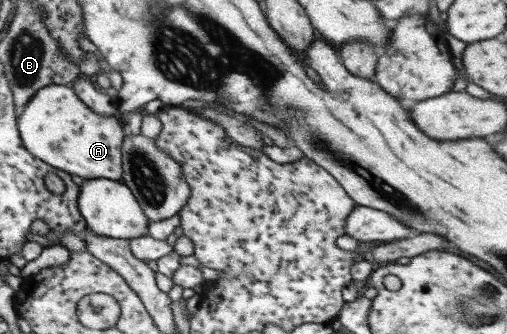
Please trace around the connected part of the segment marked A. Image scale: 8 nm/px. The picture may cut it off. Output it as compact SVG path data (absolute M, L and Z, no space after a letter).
M48 84L39 88L24 105L16 127L22 145L31 156L60 172L80 176L84 180L105 178L120 180L121 143L124 134L121 120L115 116L94 114L76 96L72 87L63 84Z

